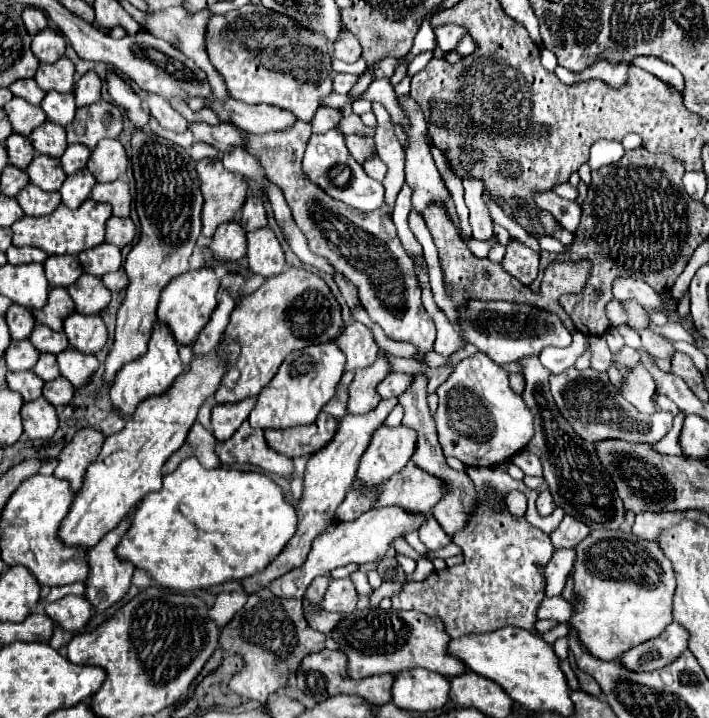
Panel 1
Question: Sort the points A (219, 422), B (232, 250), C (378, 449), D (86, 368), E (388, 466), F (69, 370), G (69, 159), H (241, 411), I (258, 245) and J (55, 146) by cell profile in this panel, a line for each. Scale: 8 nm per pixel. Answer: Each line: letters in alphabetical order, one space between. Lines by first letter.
A H
B
C E
D F
G
I
J

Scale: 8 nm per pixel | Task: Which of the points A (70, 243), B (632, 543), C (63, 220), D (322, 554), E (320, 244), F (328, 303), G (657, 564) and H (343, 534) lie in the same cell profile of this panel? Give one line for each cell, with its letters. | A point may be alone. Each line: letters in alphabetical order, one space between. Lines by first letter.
A C
B G
D H
E
F

